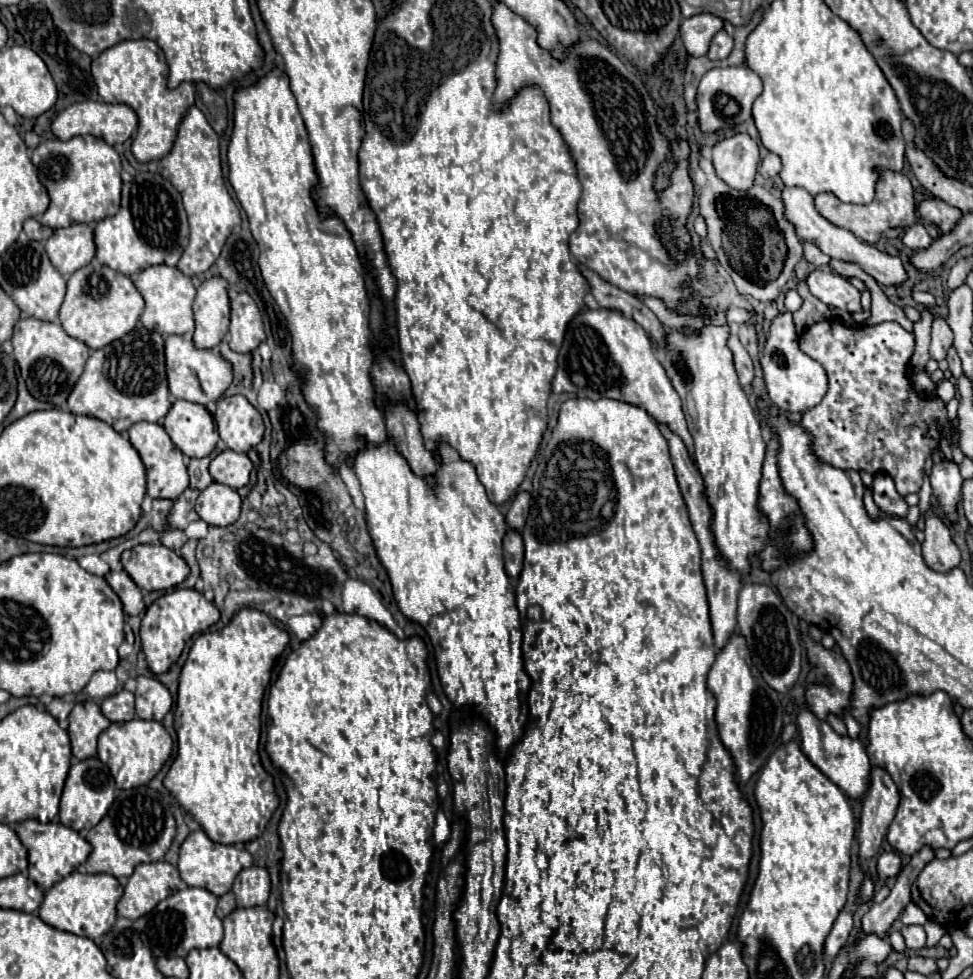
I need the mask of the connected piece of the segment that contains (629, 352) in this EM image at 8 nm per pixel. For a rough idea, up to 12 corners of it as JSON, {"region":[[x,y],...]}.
{"region":[[614,310],[566,330],[552,392],[644,408],[692,436],[650,338]]}

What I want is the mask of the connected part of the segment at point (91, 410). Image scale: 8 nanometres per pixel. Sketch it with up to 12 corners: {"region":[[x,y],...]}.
{"region":[[142,324],[94,350],[72,414],[124,432],[170,406],[164,338]]}

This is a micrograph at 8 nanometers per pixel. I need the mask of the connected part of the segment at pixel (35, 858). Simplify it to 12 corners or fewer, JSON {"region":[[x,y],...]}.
{"region":[[24,820],[30,880],[48,890],[92,852],[76,830]]}

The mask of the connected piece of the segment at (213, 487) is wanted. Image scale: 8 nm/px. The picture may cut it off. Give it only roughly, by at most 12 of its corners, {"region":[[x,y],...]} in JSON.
{"region":[[212,482],[196,500],[210,526],[234,524],[240,494]]}

